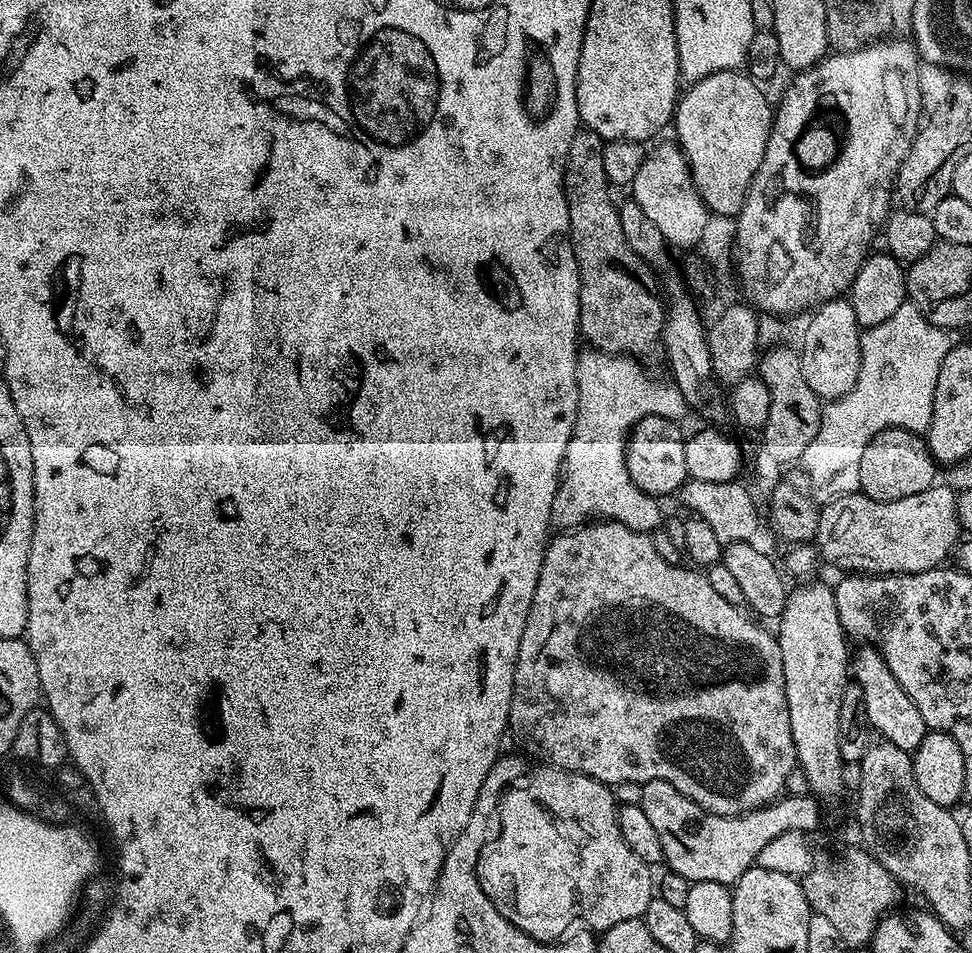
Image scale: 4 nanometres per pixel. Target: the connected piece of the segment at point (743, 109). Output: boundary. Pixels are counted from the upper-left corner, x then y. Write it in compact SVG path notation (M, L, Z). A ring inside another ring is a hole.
M743 71L719 72L687 85L676 101L674 140L688 160L694 186L709 213L729 218L740 215L762 154L766 154L774 108L760 88Z

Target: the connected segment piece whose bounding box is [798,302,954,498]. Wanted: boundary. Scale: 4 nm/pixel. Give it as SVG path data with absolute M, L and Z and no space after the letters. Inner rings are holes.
M906 302L894 310L894 318L886 318L873 328L860 334L860 369L858 382L842 398L827 401L820 413L820 429L814 434L814 442L806 446L798 464L804 467L807 483L813 489L828 488L828 496L835 498L847 492L860 491L858 466L862 462L862 450L879 432L887 428L905 428L907 432L927 433L934 410L934 386L938 386L938 370L953 346L949 329L934 326L924 311L914 302Z

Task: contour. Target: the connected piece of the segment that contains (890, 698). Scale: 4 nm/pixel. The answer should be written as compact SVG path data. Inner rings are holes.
M875 647L857 648L860 649L857 652L855 649L850 660L850 676L855 684L862 686L865 721L879 739L892 742L894 746L898 746L898 750L906 750L909 754L915 752L918 742L922 742L922 738L930 730L925 713L912 701L910 694L902 690L898 678L890 674L890 666L886 666L884 656Z

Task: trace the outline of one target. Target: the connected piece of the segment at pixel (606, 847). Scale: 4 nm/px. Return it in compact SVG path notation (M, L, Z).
M544 766L531 777L536 783L536 796L564 820L564 828L572 832L572 840L580 844L580 856L584 856L584 909L579 912L588 919L592 930L607 930L618 922L639 920L646 906L654 899L653 869L622 838L618 826L618 800L613 789L600 780L581 772L567 772L561 768Z

